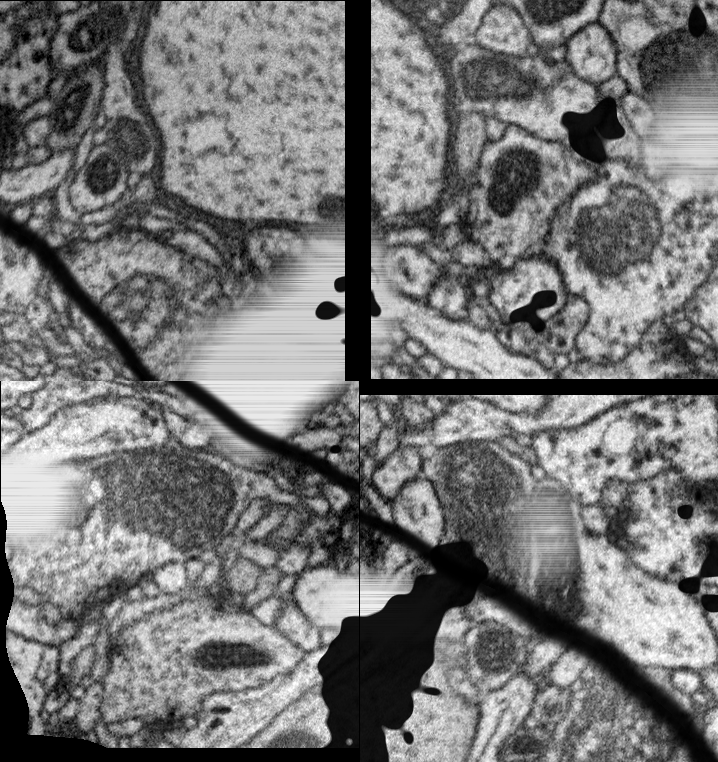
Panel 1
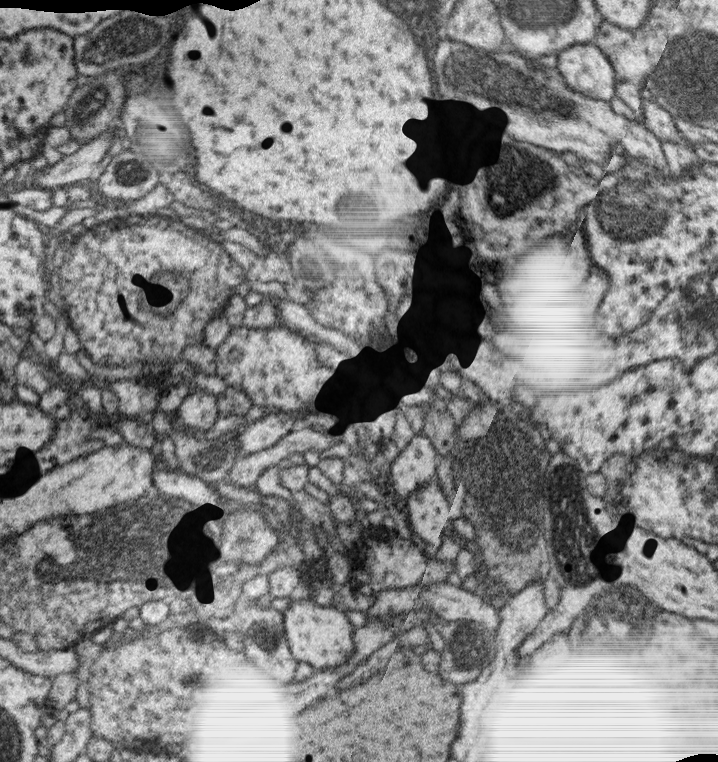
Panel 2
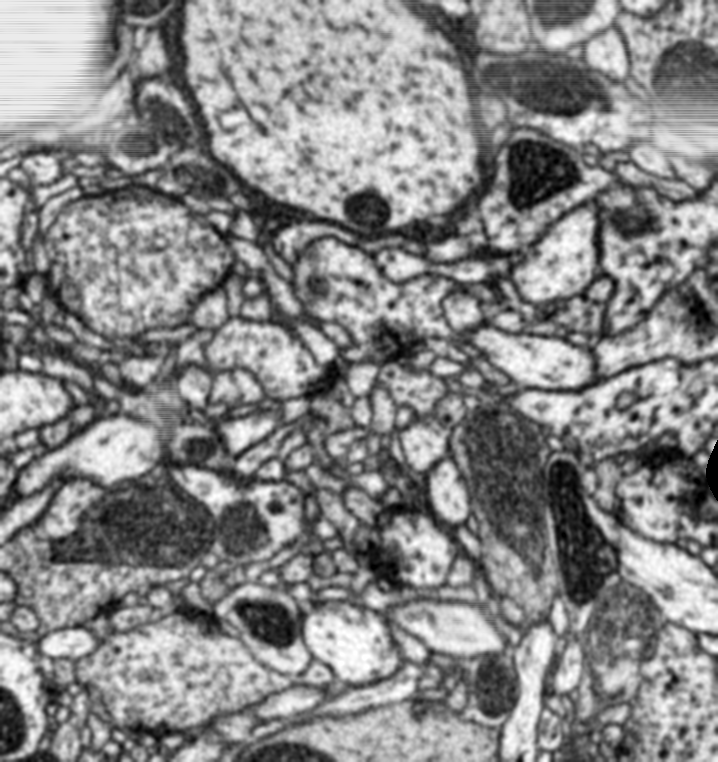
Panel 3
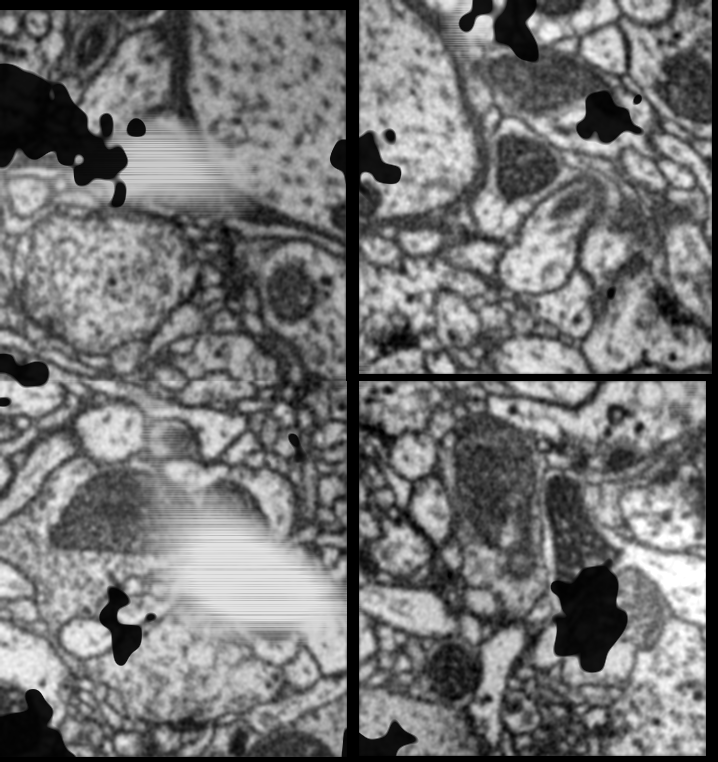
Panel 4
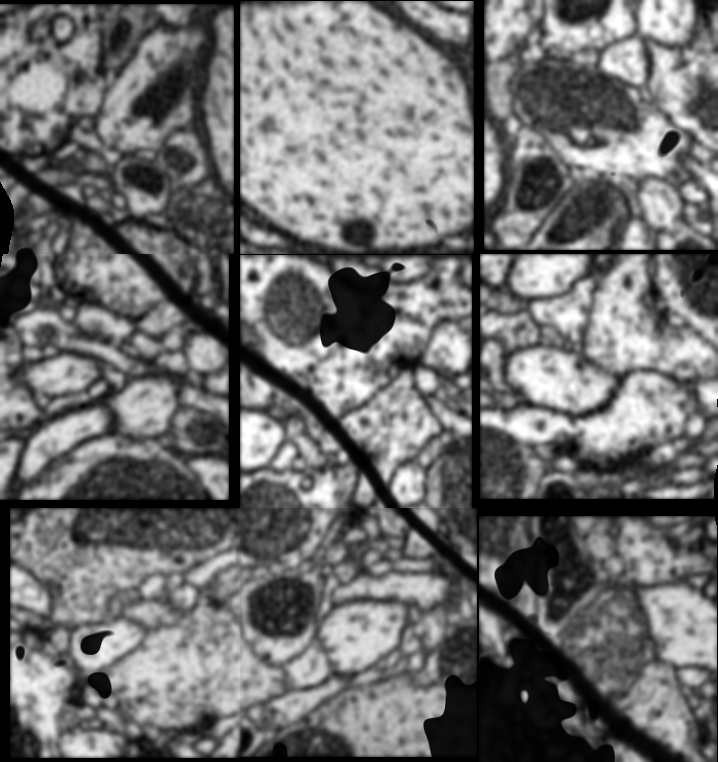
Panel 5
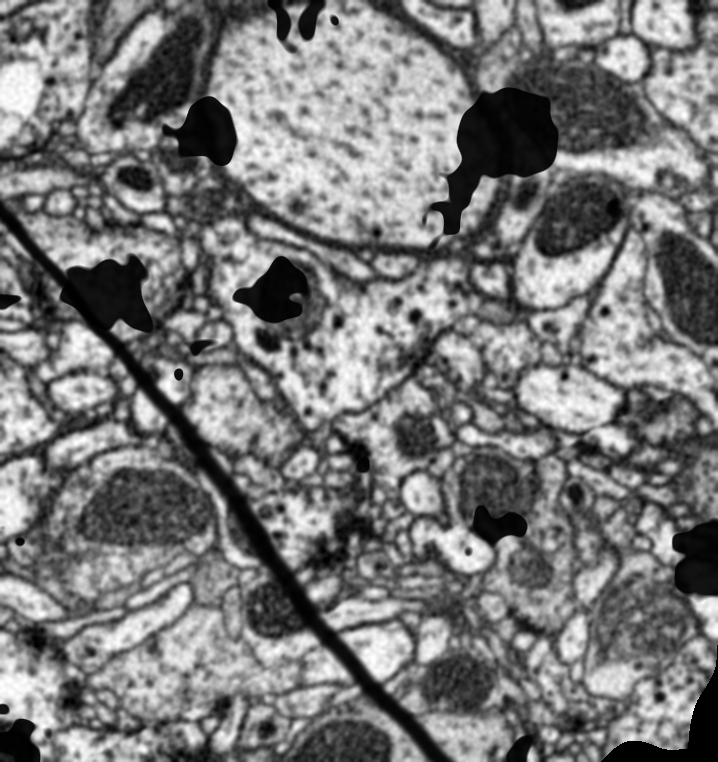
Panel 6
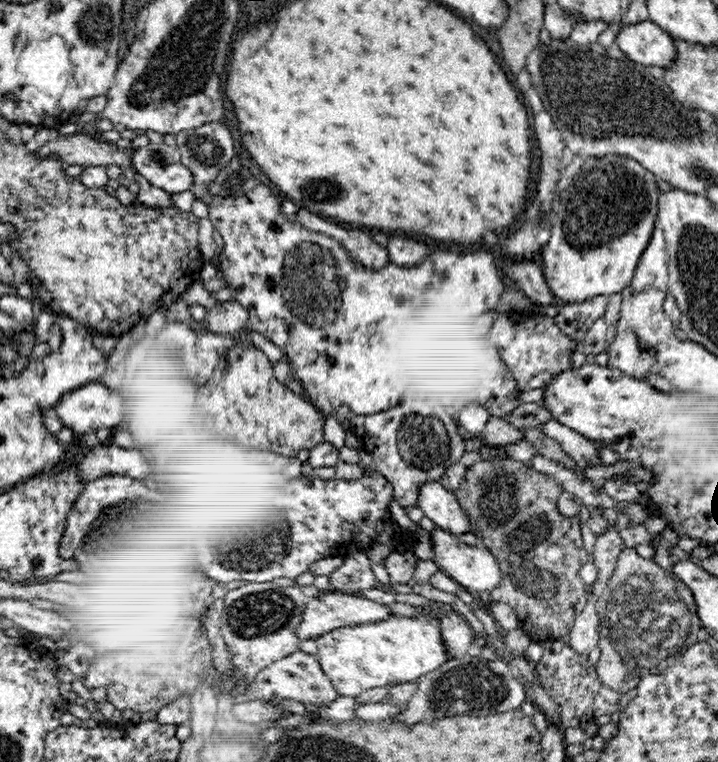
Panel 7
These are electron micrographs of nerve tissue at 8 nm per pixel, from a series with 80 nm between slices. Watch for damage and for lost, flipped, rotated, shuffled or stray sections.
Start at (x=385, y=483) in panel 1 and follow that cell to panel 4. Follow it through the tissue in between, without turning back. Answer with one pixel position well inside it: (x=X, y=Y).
(x=412, y=454)

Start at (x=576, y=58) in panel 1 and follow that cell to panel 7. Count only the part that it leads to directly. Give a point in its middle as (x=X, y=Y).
(x=647, y=44)

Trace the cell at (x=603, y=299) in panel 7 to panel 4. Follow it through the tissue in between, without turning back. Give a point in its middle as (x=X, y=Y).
(x=570, y=308)

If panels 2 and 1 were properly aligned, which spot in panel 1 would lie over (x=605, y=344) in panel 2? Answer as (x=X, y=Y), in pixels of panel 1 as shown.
(x=595, y=369)

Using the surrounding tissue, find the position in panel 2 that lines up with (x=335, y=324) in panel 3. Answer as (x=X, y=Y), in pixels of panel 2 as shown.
(x=332, y=332)

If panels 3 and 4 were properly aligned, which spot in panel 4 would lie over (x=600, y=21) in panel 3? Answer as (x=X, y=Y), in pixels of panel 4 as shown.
(x=591, y=19)

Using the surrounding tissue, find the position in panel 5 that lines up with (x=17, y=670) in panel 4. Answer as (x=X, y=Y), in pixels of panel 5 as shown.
(x=21, y=682)

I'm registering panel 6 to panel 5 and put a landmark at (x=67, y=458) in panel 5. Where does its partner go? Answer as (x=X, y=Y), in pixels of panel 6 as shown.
(x=78, y=473)

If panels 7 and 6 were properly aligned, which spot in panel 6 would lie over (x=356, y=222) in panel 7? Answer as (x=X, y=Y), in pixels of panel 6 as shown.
(x=336, y=238)

